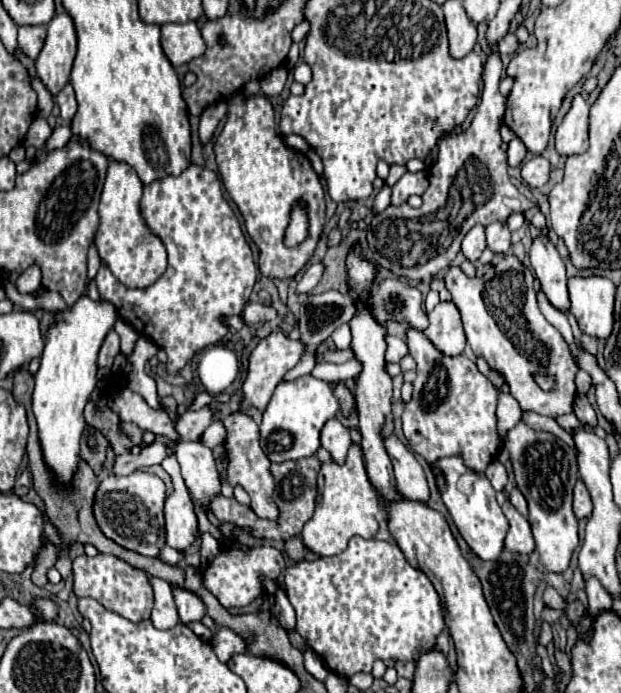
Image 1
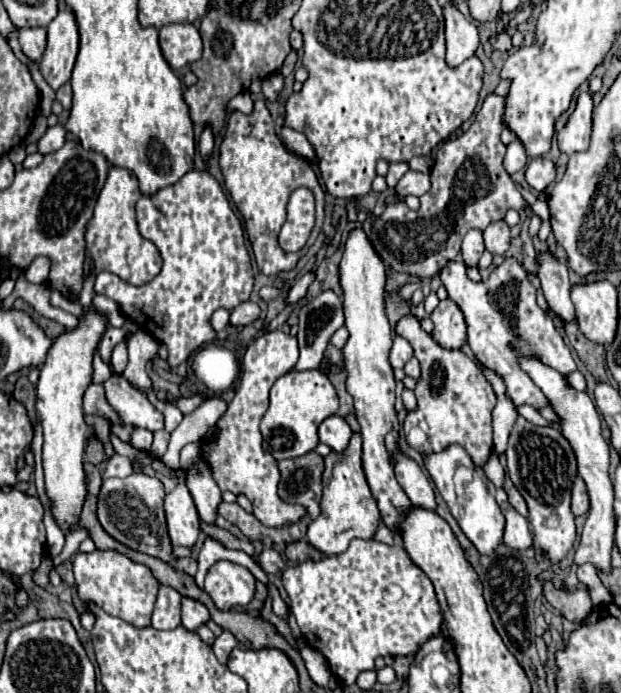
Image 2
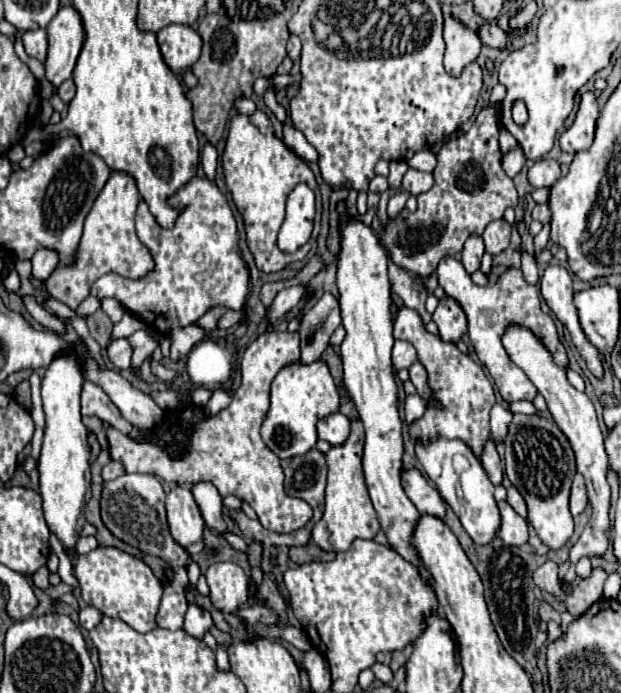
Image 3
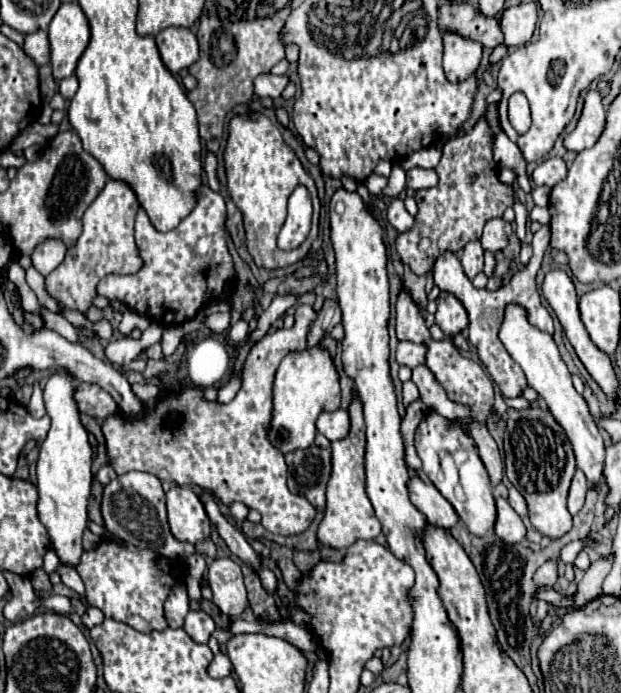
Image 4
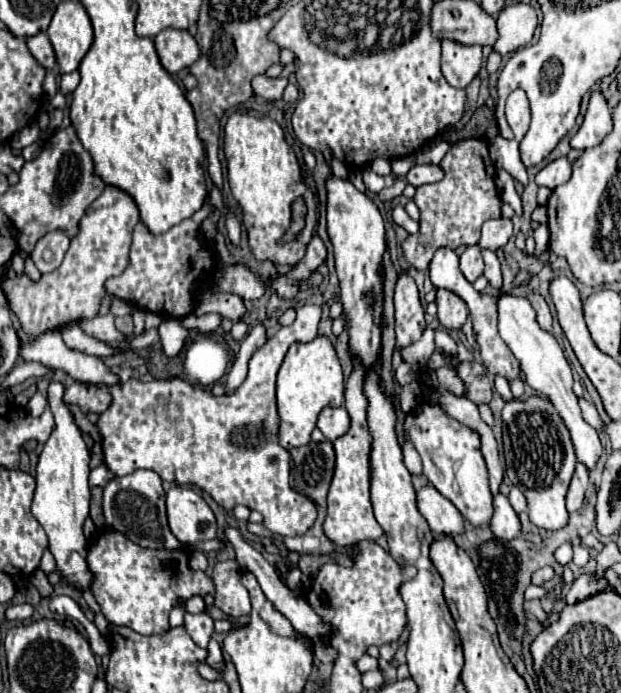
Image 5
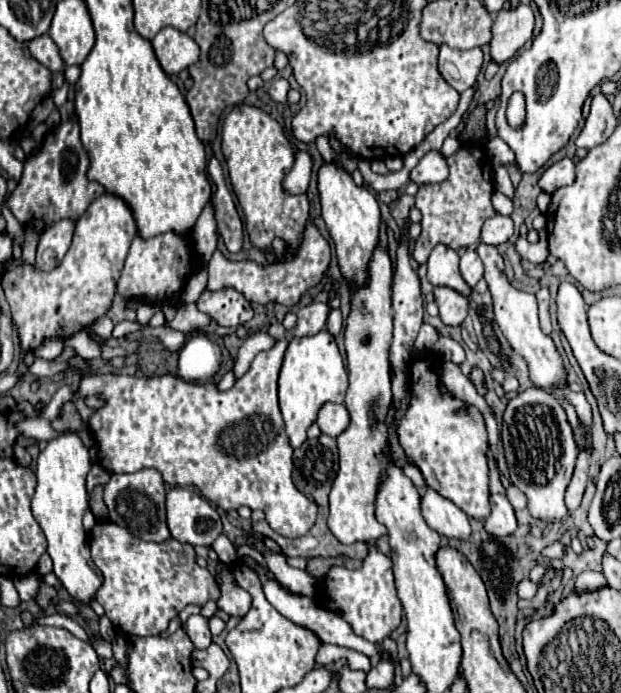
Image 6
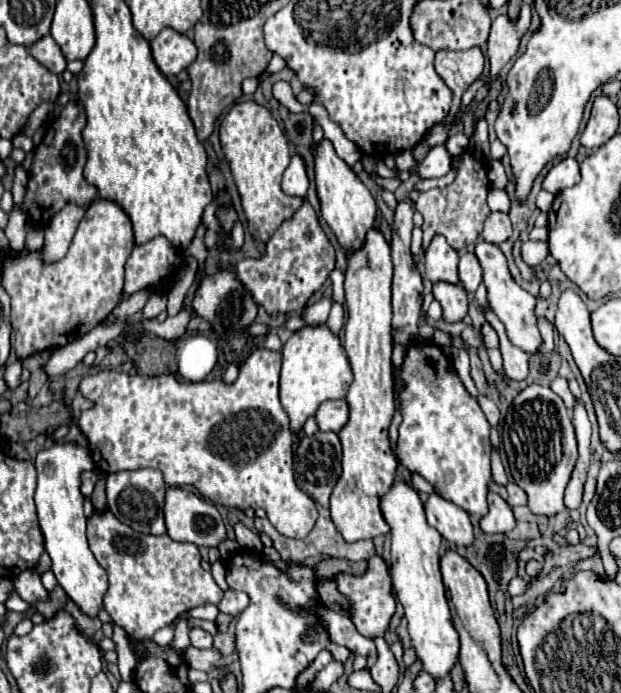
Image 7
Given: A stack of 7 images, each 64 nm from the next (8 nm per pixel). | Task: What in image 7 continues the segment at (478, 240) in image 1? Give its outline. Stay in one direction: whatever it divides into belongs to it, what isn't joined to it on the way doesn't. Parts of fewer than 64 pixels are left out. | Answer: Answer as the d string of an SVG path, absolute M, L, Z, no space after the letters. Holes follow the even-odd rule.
M468 250L466 254L460 256L458 270L460 270L460 282L466 288L466 292L476 292L478 284L482 282L482 268L472 250Z

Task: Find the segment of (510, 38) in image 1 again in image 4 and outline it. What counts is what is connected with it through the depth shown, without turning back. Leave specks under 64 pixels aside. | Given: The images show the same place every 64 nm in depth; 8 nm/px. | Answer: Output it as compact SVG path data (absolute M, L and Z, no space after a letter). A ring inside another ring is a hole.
M450 2L440 6L440 30L454 30L466 38L474 38L486 48L496 48L504 42L498 20L482 16L466 2Z

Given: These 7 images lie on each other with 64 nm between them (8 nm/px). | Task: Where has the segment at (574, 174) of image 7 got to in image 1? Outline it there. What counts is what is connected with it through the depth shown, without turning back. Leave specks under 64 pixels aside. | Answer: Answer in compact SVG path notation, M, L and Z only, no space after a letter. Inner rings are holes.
M532 156L522 164L522 180L532 186L540 188L548 182L550 176L550 162L544 156Z

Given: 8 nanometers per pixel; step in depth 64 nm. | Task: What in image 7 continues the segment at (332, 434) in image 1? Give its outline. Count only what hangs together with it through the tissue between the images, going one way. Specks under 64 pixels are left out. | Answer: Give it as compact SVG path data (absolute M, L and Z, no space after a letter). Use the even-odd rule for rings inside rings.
M326 400L316 412L318 428L324 432L340 432L348 422L348 404L344 400Z

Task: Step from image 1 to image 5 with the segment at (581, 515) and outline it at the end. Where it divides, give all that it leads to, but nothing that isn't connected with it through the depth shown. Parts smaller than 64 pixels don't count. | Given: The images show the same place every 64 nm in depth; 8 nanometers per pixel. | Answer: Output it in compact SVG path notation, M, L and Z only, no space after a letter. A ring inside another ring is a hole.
M576 464L576 472L574 472L574 478L570 482L568 496L566 496L568 512L576 512L582 506L586 486L588 486L588 470L582 464Z

